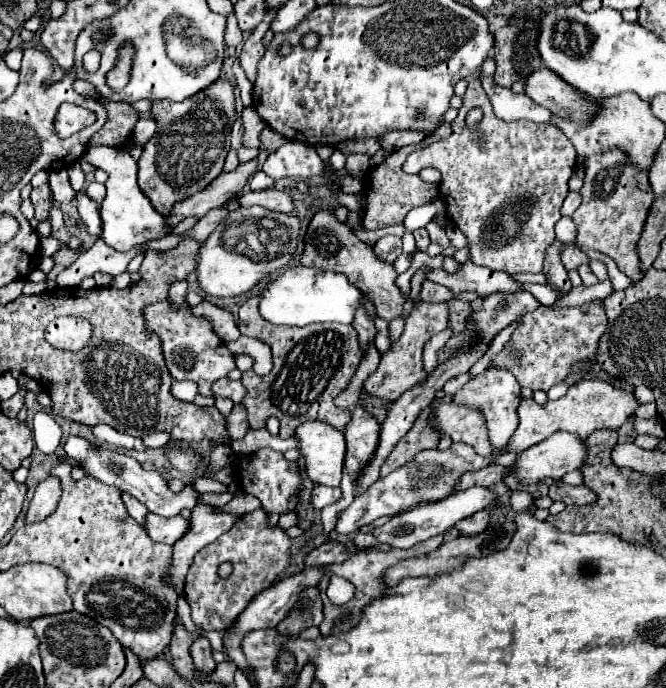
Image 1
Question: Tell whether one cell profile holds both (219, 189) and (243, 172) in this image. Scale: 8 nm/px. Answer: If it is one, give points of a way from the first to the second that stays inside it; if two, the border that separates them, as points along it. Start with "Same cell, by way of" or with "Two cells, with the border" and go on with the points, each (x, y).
Same cell, by way of (231, 183)

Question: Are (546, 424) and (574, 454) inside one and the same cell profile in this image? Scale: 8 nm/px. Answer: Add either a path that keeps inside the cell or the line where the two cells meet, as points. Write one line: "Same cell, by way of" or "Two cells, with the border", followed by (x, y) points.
Two cells, with the border (531, 448), (534, 444), (543, 442), (546, 438), (552, 436), (554, 432), (561, 429), (571, 432), (577, 436), (577, 439), (585, 441)

